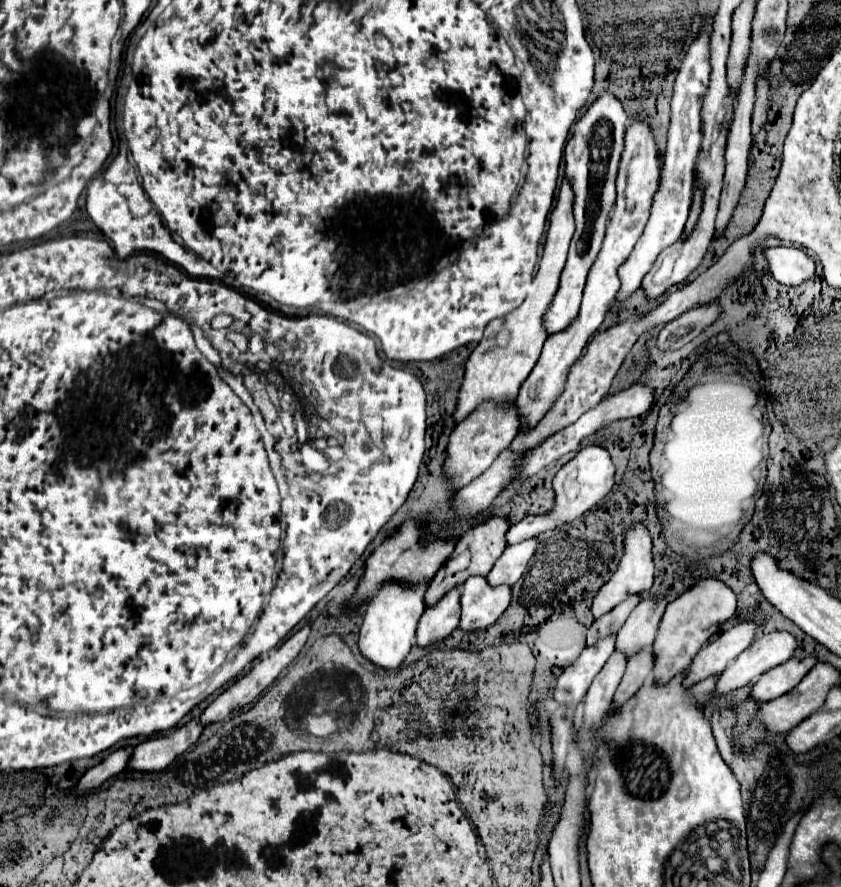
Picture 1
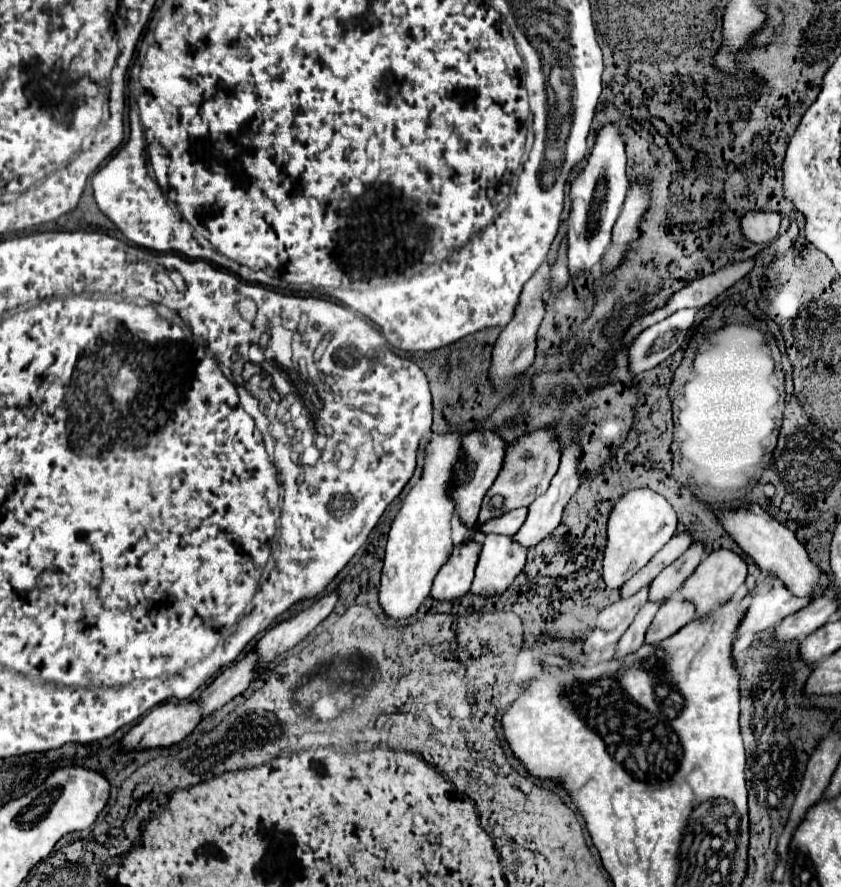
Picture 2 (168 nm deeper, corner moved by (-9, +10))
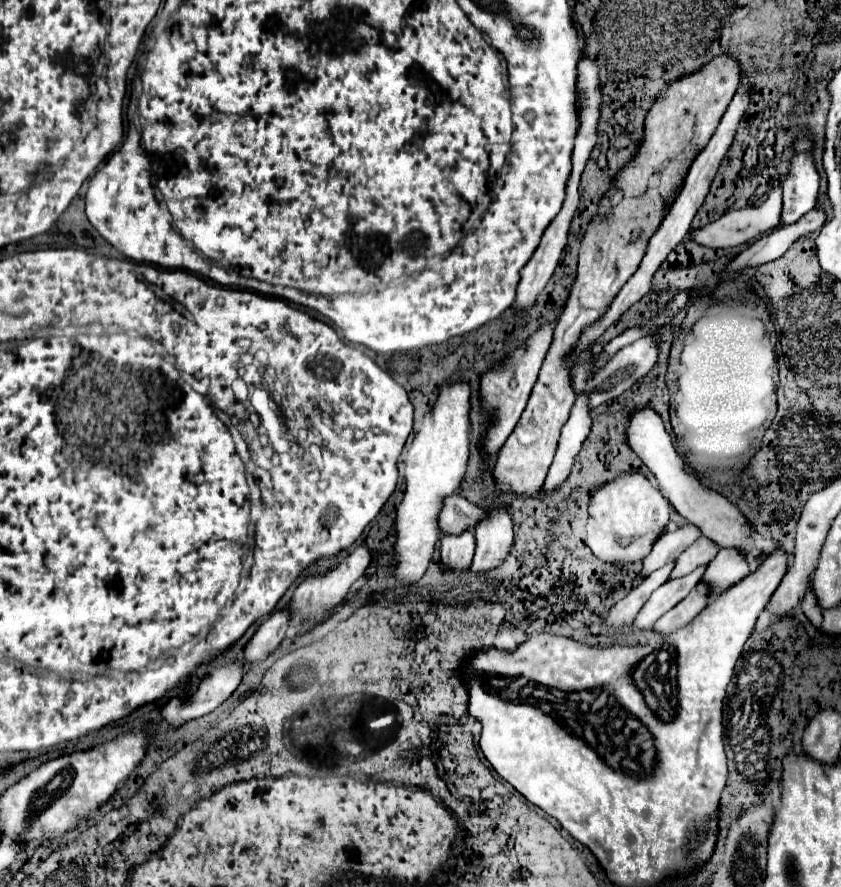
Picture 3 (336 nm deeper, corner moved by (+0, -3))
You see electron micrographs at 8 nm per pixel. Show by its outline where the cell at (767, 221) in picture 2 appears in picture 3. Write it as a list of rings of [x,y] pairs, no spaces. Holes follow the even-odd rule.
[[[773,188],[773,192],[769,194],[767,202],[759,208],[743,208],[743,210],[729,210],[727,214],[723,214],[719,220],[705,224],[703,228],[695,228],[689,232],[689,240],[707,246],[707,248],[735,248],[741,246],[745,242],[753,242],[759,236],[767,234],[771,228],[779,226],[779,214],[781,214],[781,188]]]

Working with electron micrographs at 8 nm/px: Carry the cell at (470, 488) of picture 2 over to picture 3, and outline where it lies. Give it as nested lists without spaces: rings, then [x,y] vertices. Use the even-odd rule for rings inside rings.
[[[557,320],[537,328],[517,350],[509,352],[505,356],[505,360],[501,360],[499,364],[495,364],[493,368],[489,368],[483,376],[481,376],[481,404],[487,412],[491,412],[495,416],[495,424],[487,430],[487,442],[485,442],[485,448],[487,448],[487,454],[489,454],[489,462],[493,464],[495,458],[497,458],[497,452],[499,448],[505,444],[507,436],[511,434],[511,430],[515,428],[521,412],[525,410],[525,404],[527,404],[527,398],[537,382],[537,376],[539,376],[539,370],[541,370],[541,364],[545,360],[545,354],[549,350],[549,344],[553,342],[553,332],[555,332],[555,326],[557,326]]]

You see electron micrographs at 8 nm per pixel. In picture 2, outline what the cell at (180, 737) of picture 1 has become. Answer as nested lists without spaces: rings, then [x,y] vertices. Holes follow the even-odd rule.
[[[250,651],[244,659],[236,661],[234,665],[230,665],[228,669],[224,669],[204,691],[202,695],[196,699],[200,711],[202,711],[202,719],[210,717],[212,713],[216,713],[218,709],[222,709],[228,701],[232,701],[234,697],[242,695],[252,679],[252,667],[254,667],[256,655],[254,651]]]

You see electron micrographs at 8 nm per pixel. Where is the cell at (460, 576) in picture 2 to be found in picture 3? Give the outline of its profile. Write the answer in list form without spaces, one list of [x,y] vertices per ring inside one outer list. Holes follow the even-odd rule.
[[[465,530],[459,532],[457,536],[453,534],[443,534],[441,532],[441,562],[445,566],[449,566],[451,570],[467,570],[473,562],[473,554],[475,554],[475,540],[473,540],[473,530]]]

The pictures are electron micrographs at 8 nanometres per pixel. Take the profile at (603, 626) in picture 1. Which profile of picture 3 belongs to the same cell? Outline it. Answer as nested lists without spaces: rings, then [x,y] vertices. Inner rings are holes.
[[[683,524],[673,532],[667,532],[657,544],[653,546],[651,554],[643,560],[643,576],[651,574],[653,570],[661,568],[663,564],[677,560],[679,554],[689,548],[697,538],[701,536],[701,530],[695,524]]]

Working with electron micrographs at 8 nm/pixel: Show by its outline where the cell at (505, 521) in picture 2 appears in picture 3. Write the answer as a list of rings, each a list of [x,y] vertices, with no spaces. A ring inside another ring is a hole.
[[[453,494],[447,496],[447,502],[441,506],[441,516],[437,516],[437,524],[443,532],[459,534],[465,528],[475,528],[481,520],[483,510],[475,504],[471,504],[467,498]]]

